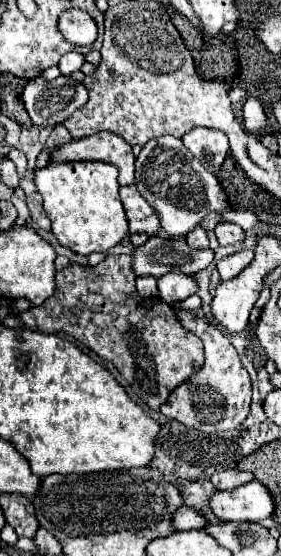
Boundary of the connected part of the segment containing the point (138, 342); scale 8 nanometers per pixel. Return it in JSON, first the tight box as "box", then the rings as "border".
{"box":[19,254,203,410],"border":[[[131,254],[109,256],[97,266],[69,264],[57,272],[57,288],[41,306],[19,314],[31,330],[69,334],[103,360],[115,364],[133,392],[151,408],[159,410],[169,394],[203,366],[203,342],[183,330],[169,304],[157,296],[141,298],[135,288]]]}

